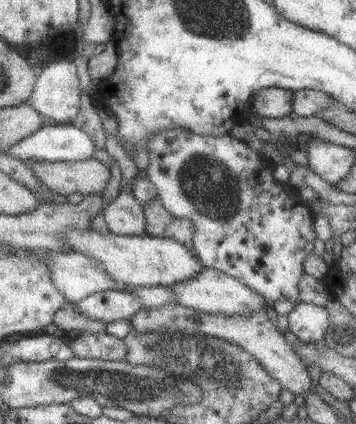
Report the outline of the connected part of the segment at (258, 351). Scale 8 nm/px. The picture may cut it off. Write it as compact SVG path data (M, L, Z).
M177 304L160 306L161 308L151 308L151 310L139 310L135 312L128 320L132 326L132 330L136 332L152 332L152 330L164 330L164 332L179 333L179 332L196 332L197 334L204 334L205 336L215 336L223 340L229 341L231 344L240 346L245 349L245 352L254 356L258 363L267 371L267 374L271 375L279 382L282 388L286 388L293 395L299 398L303 398L308 395L311 391L314 392L311 387L311 379L307 375L305 370L305 364L302 360L294 353L293 347L283 339L283 334L276 328L276 325L272 323L266 316L266 312L253 312L253 314L243 314L243 316L227 316L223 314L206 314L192 310L191 308L184 308Z

